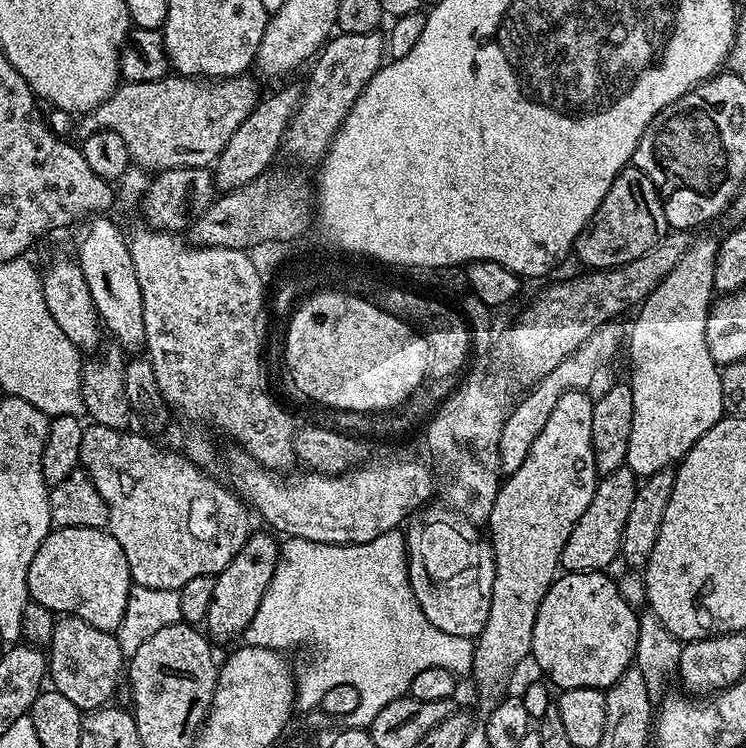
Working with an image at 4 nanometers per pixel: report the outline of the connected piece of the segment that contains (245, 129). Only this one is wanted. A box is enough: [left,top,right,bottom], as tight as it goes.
[214,84,301,190]

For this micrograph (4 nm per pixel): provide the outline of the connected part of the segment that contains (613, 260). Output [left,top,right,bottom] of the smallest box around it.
[574,166,668,270]

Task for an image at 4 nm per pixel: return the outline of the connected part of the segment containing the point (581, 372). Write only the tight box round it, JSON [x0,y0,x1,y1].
[498,322,622,474]

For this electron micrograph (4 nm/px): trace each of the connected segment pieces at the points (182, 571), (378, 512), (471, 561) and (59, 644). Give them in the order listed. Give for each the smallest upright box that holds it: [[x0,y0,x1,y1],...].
[[80,423,249,590],[231,454,436,544],[407,518,496,638],[46,615,126,710]]

